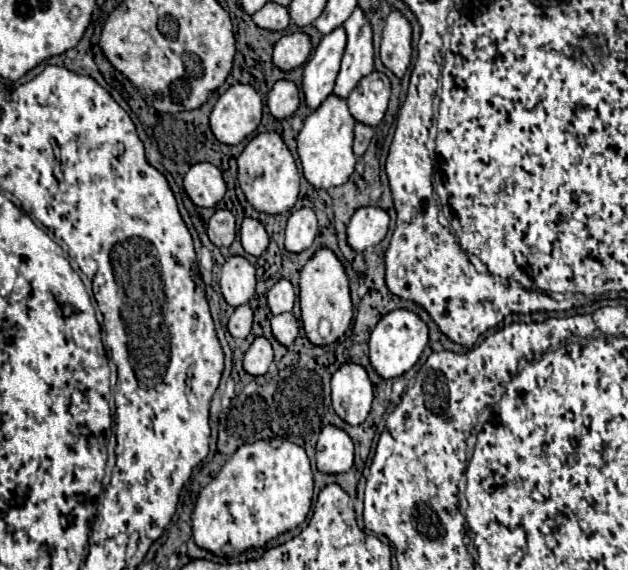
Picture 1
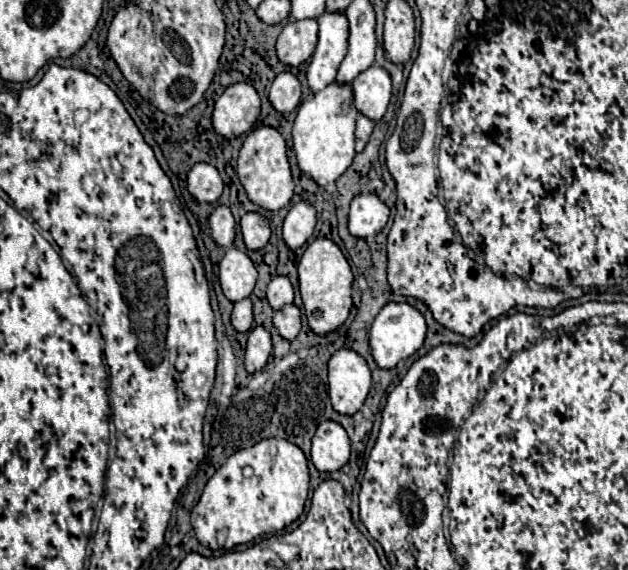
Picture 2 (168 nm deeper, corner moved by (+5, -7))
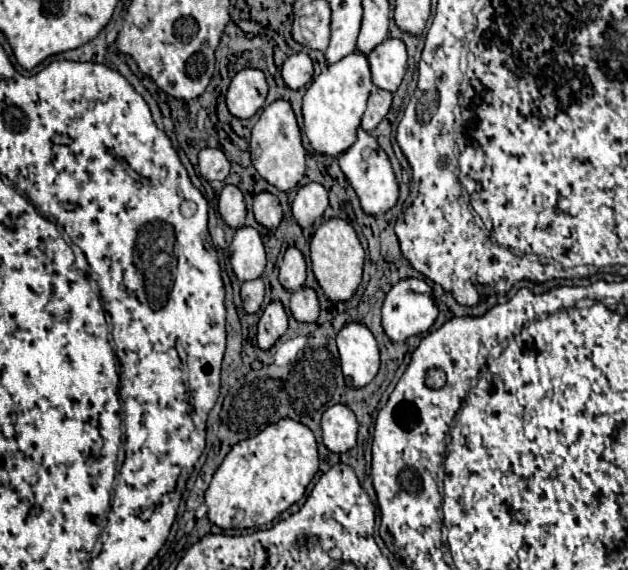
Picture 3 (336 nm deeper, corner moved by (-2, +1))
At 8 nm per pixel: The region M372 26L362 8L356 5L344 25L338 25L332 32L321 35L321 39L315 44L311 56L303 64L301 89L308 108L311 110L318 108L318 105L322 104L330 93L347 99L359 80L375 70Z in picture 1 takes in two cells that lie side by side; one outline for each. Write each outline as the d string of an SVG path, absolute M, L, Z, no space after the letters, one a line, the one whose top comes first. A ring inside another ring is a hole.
M356 5L343 25L347 43L333 94L347 99L359 80L375 70L372 26L362 8Z
M343 25L321 35L318 43L303 64L302 90L308 108L315 110L333 93L342 57L346 49L347 34Z

